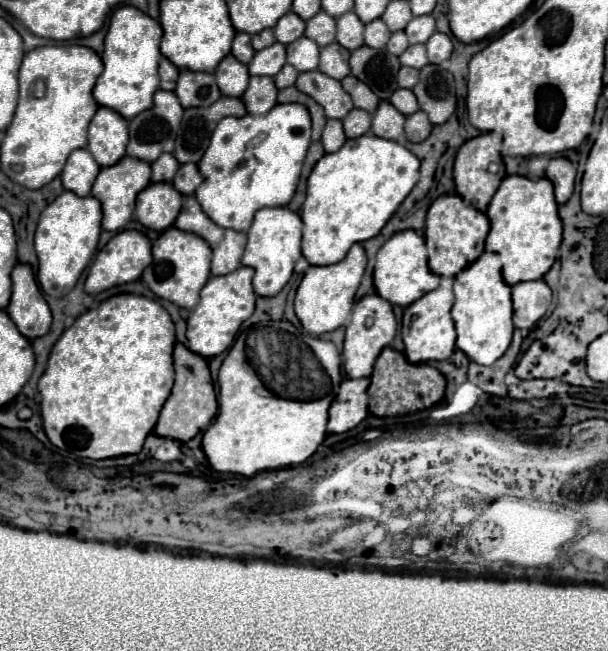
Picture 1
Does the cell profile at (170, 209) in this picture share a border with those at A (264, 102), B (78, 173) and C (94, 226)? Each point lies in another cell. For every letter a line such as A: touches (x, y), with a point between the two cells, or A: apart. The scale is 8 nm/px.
A: apart
B: apart
C: apart

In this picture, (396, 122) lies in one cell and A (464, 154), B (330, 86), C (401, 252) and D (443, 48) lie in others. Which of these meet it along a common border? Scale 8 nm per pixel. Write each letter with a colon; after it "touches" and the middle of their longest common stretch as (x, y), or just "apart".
A: apart
B: apart
C: apart
D: apart

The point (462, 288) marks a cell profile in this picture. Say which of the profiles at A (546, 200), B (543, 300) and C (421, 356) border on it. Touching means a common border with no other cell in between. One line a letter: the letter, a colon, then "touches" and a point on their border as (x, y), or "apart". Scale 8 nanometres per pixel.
A: touches (501, 265)
B: touches (512, 307)
C: touches (453, 319)

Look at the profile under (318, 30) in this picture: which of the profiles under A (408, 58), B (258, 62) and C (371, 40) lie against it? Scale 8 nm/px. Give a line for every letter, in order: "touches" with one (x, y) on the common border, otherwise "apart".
A: apart
B: apart
C: apart

